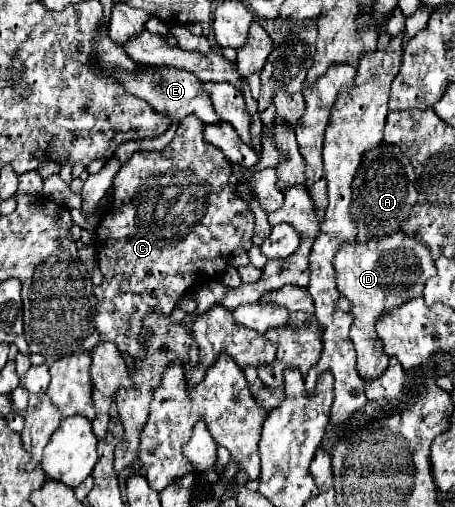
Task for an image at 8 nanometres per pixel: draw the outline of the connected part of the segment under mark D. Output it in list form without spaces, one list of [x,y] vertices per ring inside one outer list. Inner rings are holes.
[[[396,231],[394,235],[370,239],[366,243],[344,243],[334,257],[334,269],[340,295],[352,301],[350,311],[354,315],[354,323],[350,327],[350,339],[356,351],[357,369],[362,379],[374,379],[389,363],[380,339],[376,337],[374,323],[384,311],[400,307],[402,303],[422,295],[426,279],[436,273],[432,255],[414,237]]]

